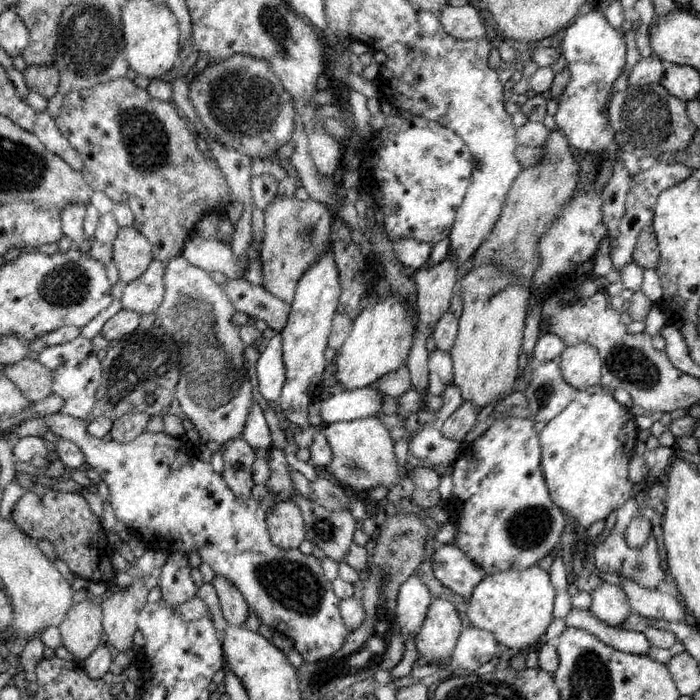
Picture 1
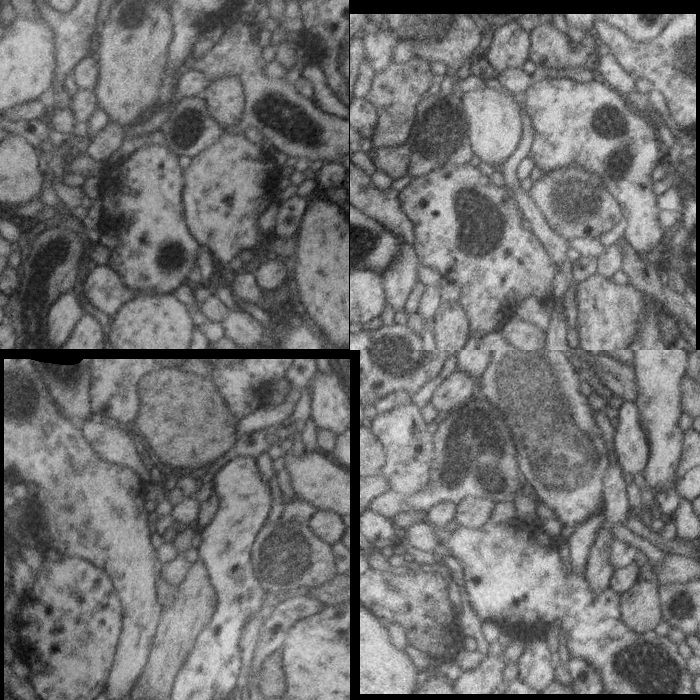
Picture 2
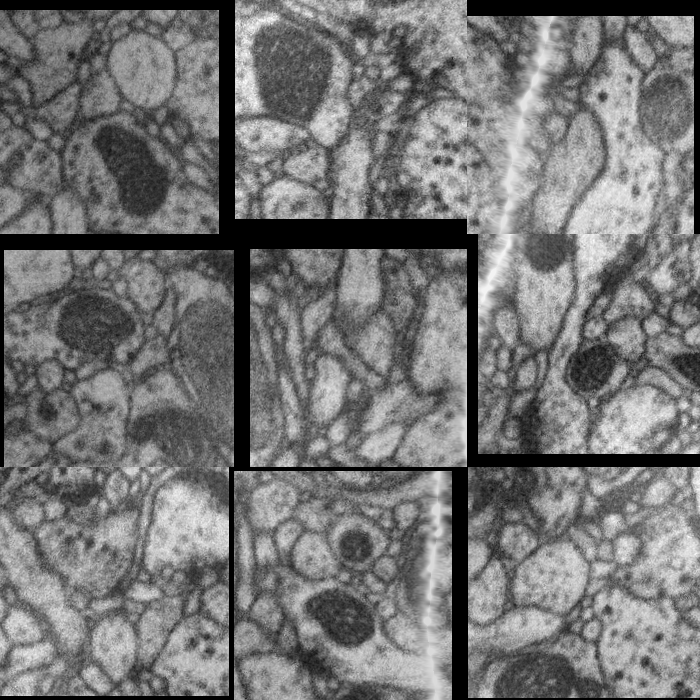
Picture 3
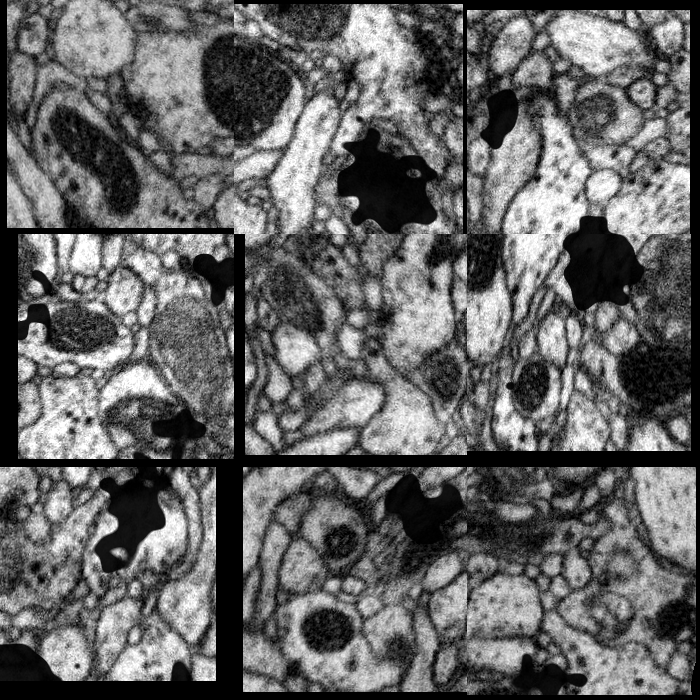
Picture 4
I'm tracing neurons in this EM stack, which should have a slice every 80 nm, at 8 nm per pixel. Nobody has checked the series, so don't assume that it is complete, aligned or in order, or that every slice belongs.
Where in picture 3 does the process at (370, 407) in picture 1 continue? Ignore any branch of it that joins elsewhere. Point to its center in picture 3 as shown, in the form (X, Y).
(380, 446)

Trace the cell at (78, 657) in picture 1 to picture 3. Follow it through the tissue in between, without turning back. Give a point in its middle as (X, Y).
(114, 644)

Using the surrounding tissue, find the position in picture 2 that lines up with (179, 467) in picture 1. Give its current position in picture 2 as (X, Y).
(535, 555)

